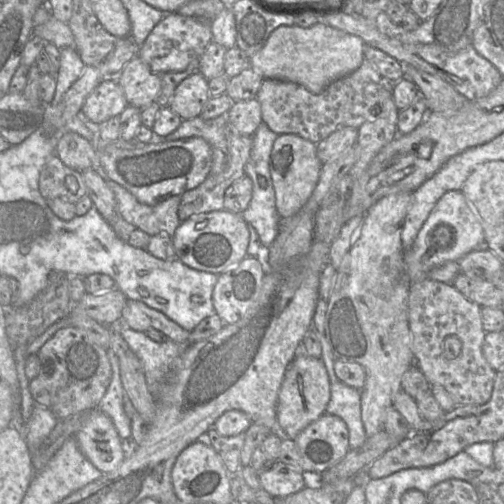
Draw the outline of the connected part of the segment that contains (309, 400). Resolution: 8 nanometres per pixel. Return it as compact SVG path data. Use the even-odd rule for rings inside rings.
M297 355L285 372L277 403L277 422L281 435L292 440L310 423L326 413L330 400L330 380L321 358Z

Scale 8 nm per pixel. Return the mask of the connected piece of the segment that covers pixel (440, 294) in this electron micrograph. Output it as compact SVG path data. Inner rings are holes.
M425 278L411 283L409 287L408 321L414 363L430 385L438 384L445 388L456 406L482 405L492 395L496 371L488 364L482 352L486 332L482 325L481 309L452 284Z

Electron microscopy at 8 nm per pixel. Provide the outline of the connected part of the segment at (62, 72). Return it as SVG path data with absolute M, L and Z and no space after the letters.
M75 48L60 49L60 66L55 75L56 90L50 104L57 104L71 85L81 76L86 65Z

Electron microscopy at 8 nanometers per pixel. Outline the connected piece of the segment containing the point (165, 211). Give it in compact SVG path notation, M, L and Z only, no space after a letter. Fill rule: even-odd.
M106 179L108 187L114 193L118 212L128 223L150 236L160 233L173 237L181 223L178 208L181 196L170 196L155 205L146 205L118 183Z

